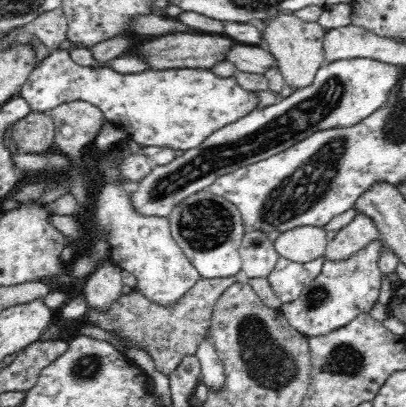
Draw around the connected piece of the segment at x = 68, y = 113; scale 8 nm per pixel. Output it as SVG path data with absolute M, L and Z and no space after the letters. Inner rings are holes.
M71 101L51 109L47 114L55 125L55 149L79 164L82 149L94 143L106 122L98 107L86 101Z

